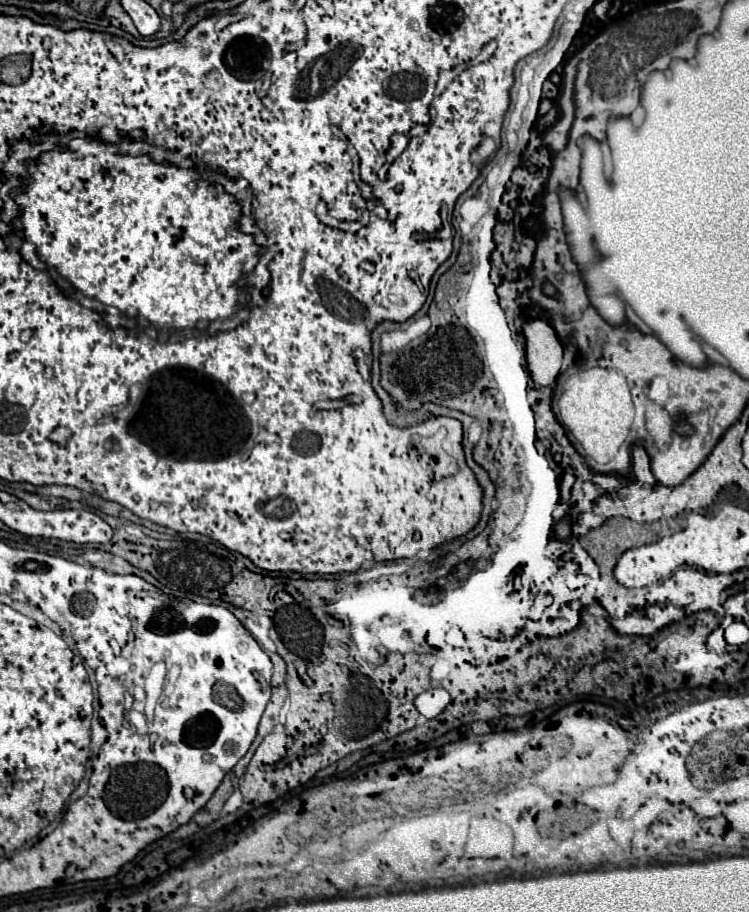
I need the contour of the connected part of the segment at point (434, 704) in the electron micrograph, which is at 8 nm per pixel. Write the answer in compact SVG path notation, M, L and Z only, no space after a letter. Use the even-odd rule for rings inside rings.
M442 687L426 689L424 693L420 693L420 695L414 699L414 707L416 707L418 713L424 715L426 719L434 719L436 715L440 715L448 703L450 703L450 695L448 695L448 691L442 689Z

